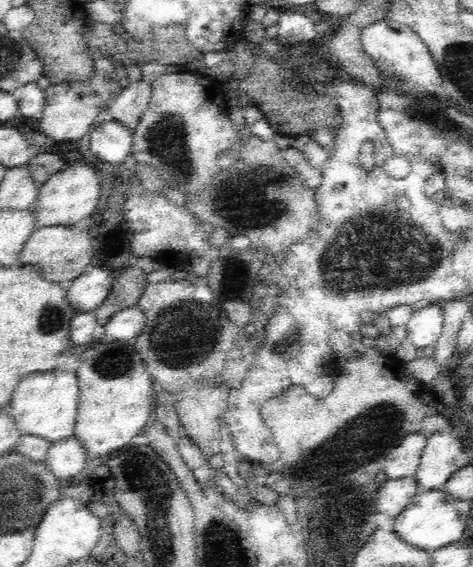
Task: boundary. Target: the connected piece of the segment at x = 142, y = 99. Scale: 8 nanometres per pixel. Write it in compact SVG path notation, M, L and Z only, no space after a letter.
M150 81L130 82L126 87L120 89L109 103L107 118L121 123L133 132L148 108L150 96Z

